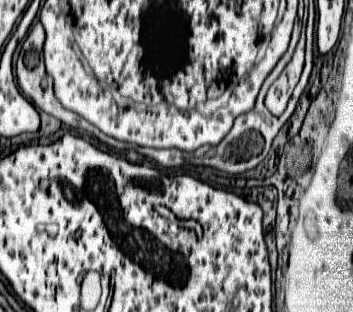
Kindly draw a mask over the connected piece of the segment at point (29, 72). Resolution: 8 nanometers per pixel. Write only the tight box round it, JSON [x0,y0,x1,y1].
[16,22,80,128]

